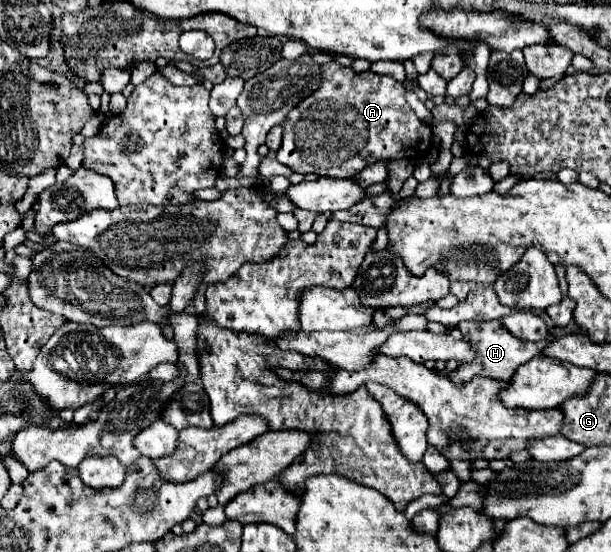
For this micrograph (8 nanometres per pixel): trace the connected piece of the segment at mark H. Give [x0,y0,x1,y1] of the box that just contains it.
[449,321,547,383]

